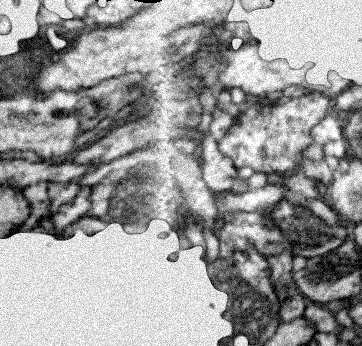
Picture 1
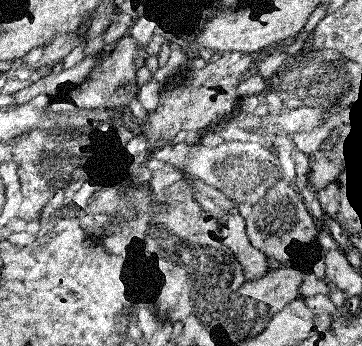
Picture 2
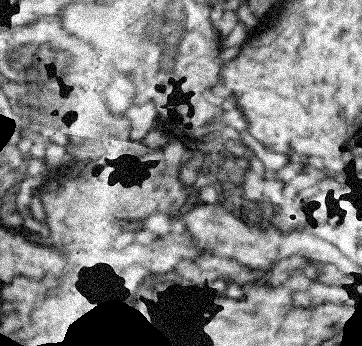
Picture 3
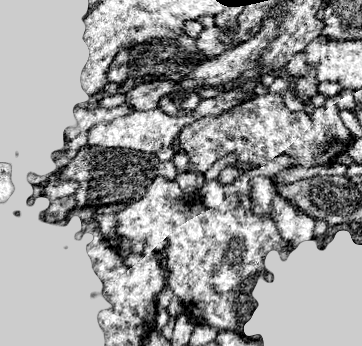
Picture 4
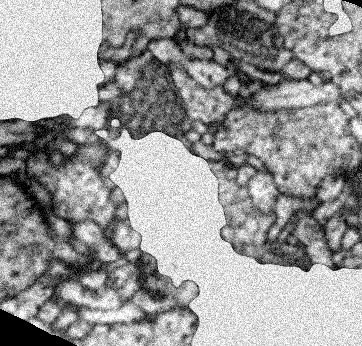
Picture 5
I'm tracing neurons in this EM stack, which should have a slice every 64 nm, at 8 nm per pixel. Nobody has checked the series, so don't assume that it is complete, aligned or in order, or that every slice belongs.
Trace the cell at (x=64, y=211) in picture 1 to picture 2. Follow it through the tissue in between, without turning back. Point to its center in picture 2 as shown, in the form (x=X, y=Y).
(x=30, y=210)

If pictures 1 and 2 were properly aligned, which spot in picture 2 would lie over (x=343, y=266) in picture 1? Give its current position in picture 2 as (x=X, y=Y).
(x=289, y=207)

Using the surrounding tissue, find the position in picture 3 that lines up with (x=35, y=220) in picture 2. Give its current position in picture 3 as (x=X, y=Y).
(x=290, y=171)

